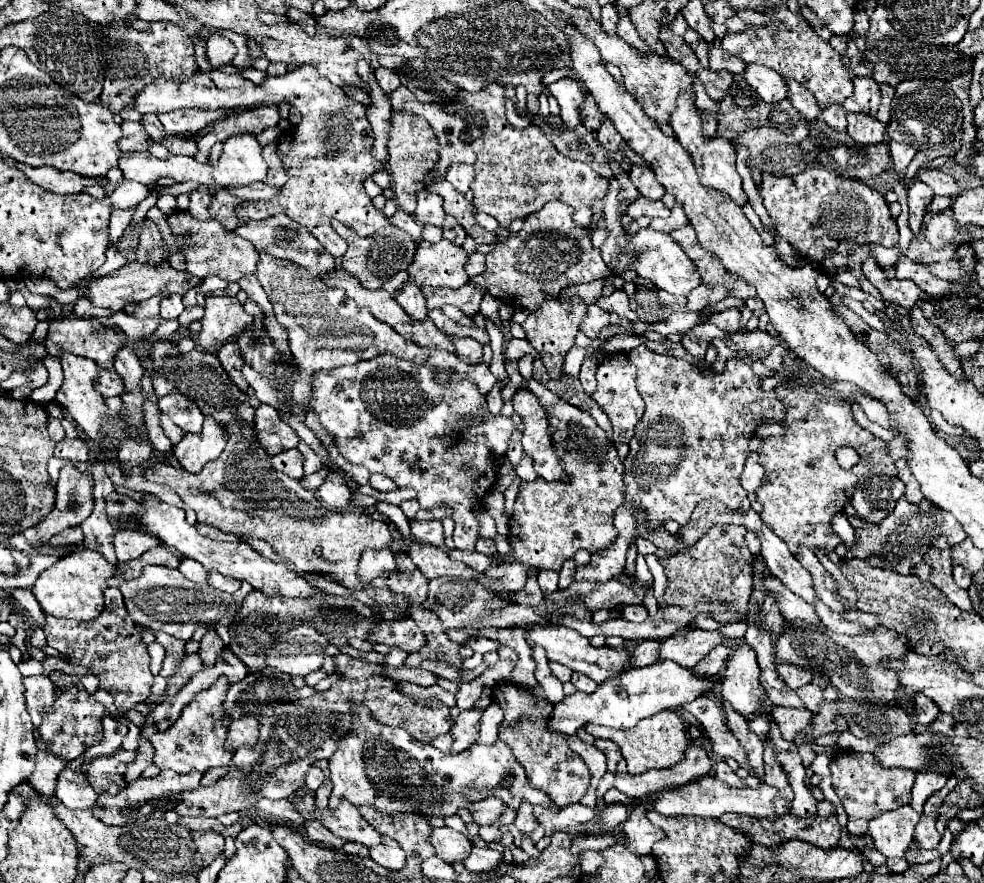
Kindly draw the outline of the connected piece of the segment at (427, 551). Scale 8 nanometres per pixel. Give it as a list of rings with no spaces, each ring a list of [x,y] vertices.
[[[411,543],[409,555],[415,561],[415,565],[425,573],[427,579],[433,579],[433,577],[473,579],[473,577],[477,577],[477,573],[471,567],[449,559],[449,555],[445,551],[441,551],[439,547],[433,547],[433,545],[419,547],[419,545]]]

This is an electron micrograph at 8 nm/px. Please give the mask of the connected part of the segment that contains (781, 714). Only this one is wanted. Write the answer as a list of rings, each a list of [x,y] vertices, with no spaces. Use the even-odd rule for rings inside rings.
[[[773,707],[771,713],[783,733],[783,739],[787,741],[793,741],[795,733],[803,731],[813,717],[809,709],[795,709],[795,707]]]

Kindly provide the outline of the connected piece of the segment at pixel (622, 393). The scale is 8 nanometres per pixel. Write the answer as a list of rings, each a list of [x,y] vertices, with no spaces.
[[[605,353],[605,359],[597,365],[597,389],[593,393],[593,399],[599,403],[599,407],[609,415],[609,421],[613,425],[613,433],[615,433],[615,448],[619,458],[623,461],[629,453],[629,443],[635,431],[635,425],[641,421],[643,417],[643,399],[635,387],[635,373],[637,369],[633,367],[633,363],[629,363],[629,357],[625,353]]]

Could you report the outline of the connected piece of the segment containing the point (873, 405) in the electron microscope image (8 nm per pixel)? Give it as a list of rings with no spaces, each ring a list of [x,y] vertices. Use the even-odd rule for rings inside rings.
[[[857,393],[857,401],[861,405],[861,409],[867,413],[867,417],[875,423],[879,423],[881,427],[889,427],[889,415],[885,411],[885,405],[877,403],[877,399],[871,399],[863,393]]]

